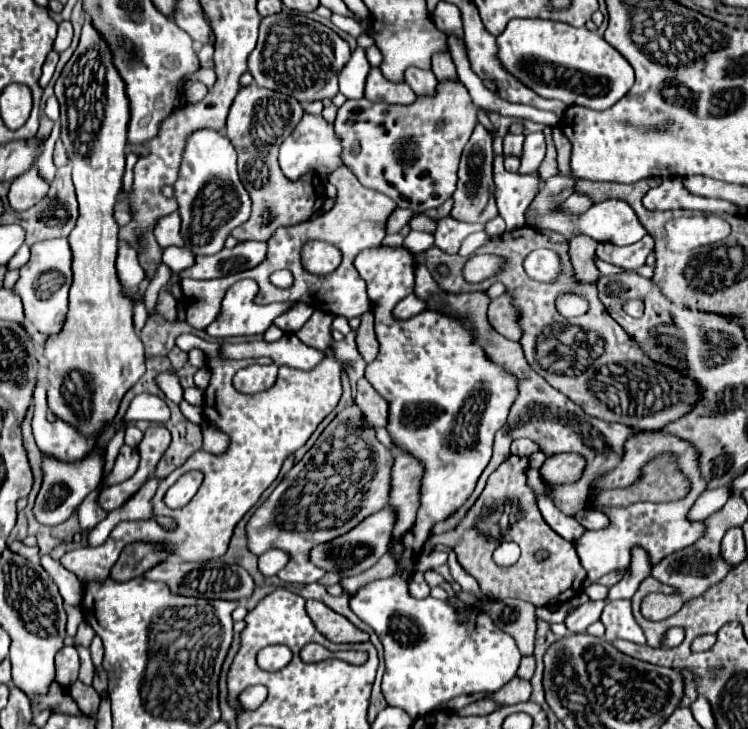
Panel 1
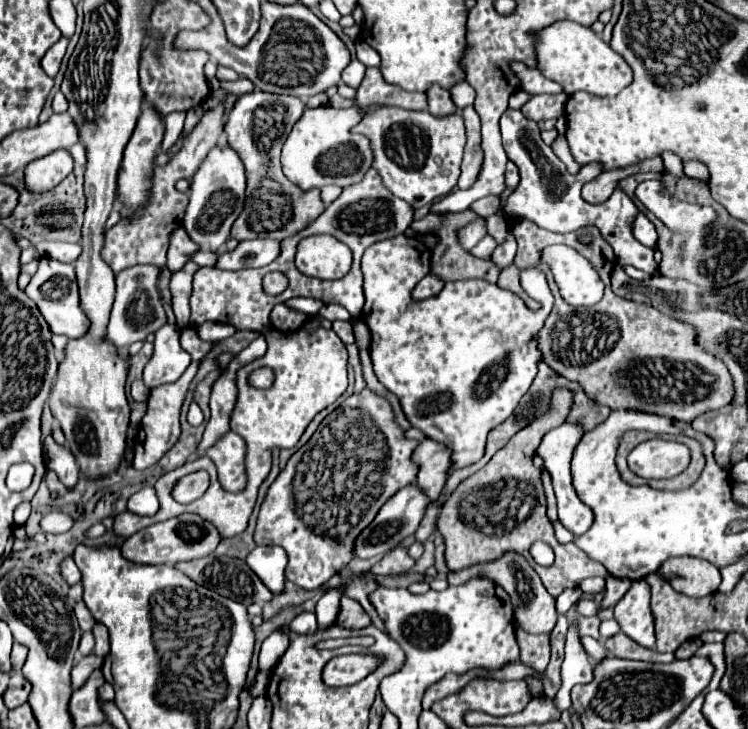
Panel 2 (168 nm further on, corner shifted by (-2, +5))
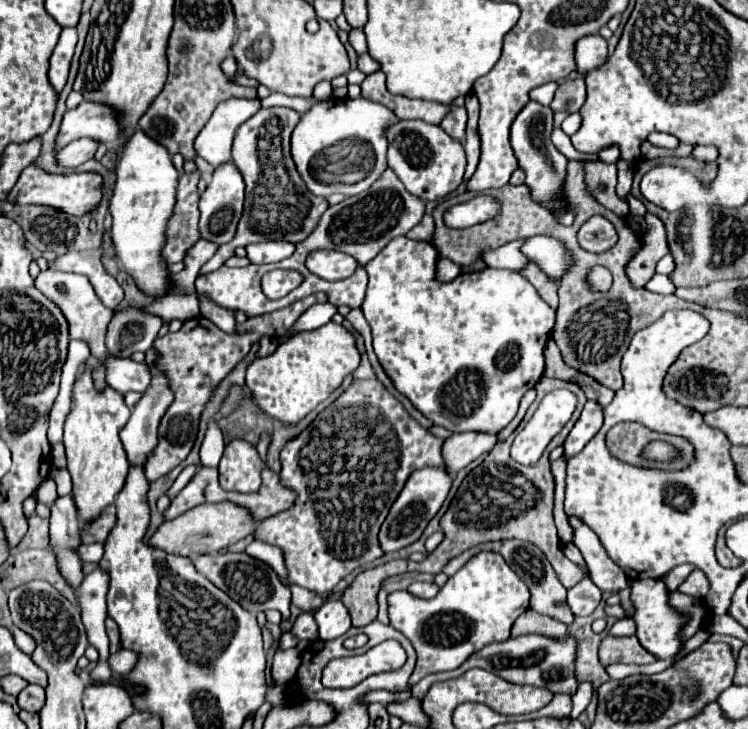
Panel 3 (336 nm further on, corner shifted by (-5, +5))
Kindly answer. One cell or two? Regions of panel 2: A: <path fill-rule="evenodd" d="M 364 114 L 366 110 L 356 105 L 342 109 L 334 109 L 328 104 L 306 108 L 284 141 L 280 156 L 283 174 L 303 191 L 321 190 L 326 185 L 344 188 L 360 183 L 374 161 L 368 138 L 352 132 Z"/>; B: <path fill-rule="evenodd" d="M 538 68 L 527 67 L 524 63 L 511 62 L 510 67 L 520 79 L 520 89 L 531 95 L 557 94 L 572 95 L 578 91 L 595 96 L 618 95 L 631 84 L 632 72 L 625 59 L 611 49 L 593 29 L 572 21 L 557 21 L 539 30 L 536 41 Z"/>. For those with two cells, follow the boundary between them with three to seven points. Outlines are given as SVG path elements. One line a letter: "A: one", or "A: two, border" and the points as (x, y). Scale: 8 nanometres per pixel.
A: one
B: two, border (537, 69), (545, 76), (554, 80), (561, 87), (562, 91)

